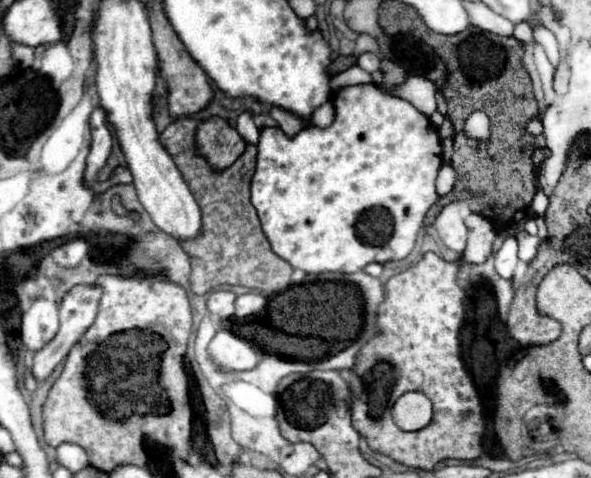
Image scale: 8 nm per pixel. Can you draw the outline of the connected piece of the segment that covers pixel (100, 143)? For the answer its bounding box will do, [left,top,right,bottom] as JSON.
[84,108,112,188]

